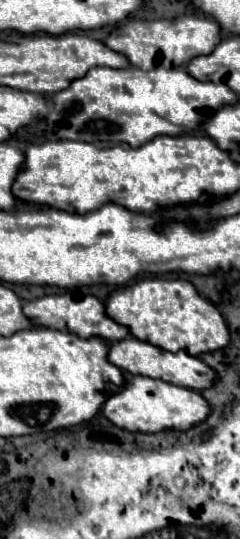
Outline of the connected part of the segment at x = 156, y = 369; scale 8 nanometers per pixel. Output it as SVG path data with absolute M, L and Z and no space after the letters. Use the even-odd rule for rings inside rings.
M128 337L124 341L112 343L108 359L110 359L112 365L120 367L122 371L126 371L130 375L146 375L146 377L152 377L152 379L162 379L162 381L168 381L168 383L174 383L174 385L190 387L190 389L196 389L196 391L212 387L214 379L216 379L216 371L212 367L208 367L202 359L192 357L186 351L168 353L168 351L164 351L160 347L154 347L146 341L140 341L136 337Z

